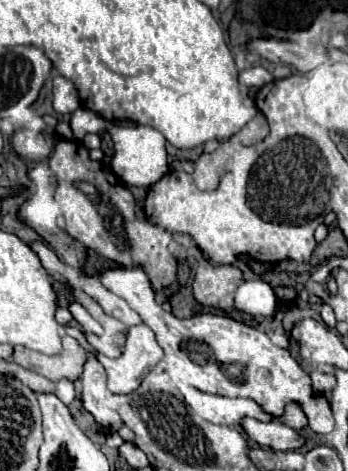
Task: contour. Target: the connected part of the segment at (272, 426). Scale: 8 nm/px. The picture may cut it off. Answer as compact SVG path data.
M244 417L240 423L242 429L248 433L250 439L254 439L258 445L270 447L274 451L290 451L290 449L300 449L304 445L304 439L288 425L280 421L256 421L252 417Z

